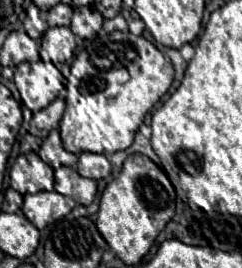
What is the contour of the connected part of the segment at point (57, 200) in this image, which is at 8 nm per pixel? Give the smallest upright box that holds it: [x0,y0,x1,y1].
[21,192,76,230]

